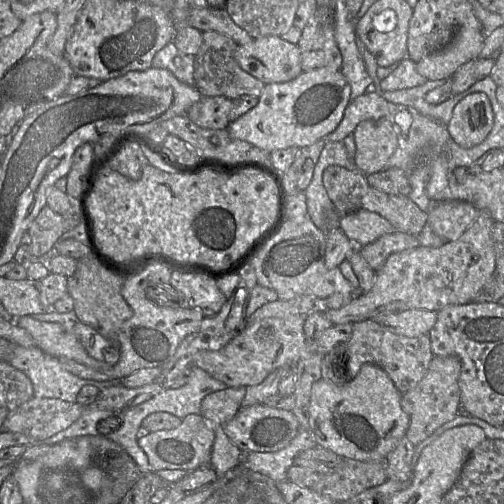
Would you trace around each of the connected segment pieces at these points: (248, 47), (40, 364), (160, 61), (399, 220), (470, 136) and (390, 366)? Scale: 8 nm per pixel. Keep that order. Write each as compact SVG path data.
M263 36L238 45L234 58L243 71L264 84L288 82L302 72L297 44L280 36Z
M15 345L12 348L12 354L6 359L14 368L24 372L31 380L34 389L34 397L37 398L58 398L63 401L74 403L76 402L77 394L80 389L86 385L94 385L99 391L106 387L120 383L121 380L109 381L92 381L85 380L75 376L66 370L58 357L54 357L43 352L39 347L23 347Z
M172 41L154 55L151 67L167 69L180 82L194 86L194 56L182 54Z
M369 187L361 208L378 213L396 230L418 235L427 223L427 212L421 210L408 196L393 195Z
M473 92L455 105L447 129L459 146L471 148L487 137L493 124L494 113L487 94Z
M376 319L356 321L352 323L352 326L351 337L340 348L339 364L342 370L339 377L343 379L343 382L338 384L349 382L349 378L354 378L364 363L372 363L381 367L401 394L414 388L426 374L434 357L430 337L427 334L416 337L403 336L393 332Z

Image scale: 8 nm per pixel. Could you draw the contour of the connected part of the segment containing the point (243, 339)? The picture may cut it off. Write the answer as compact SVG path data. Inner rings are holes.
M289 315L286 318L265 318L245 327L223 348L203 350L194 354L191 367L206 371L228 387L255 386L260 384L273 370L283 365L294 365L306 352L304 335L305 316Z

